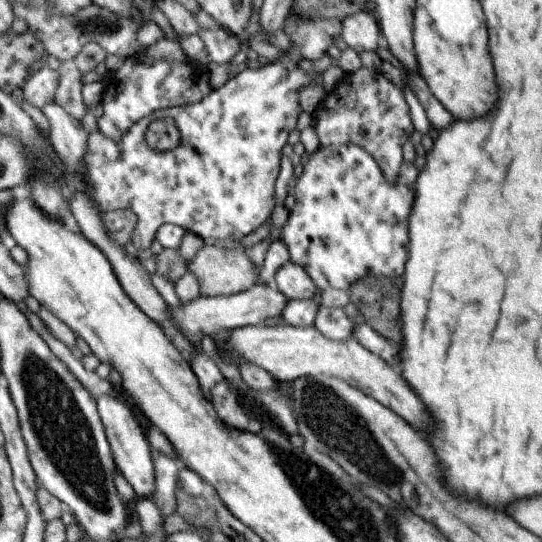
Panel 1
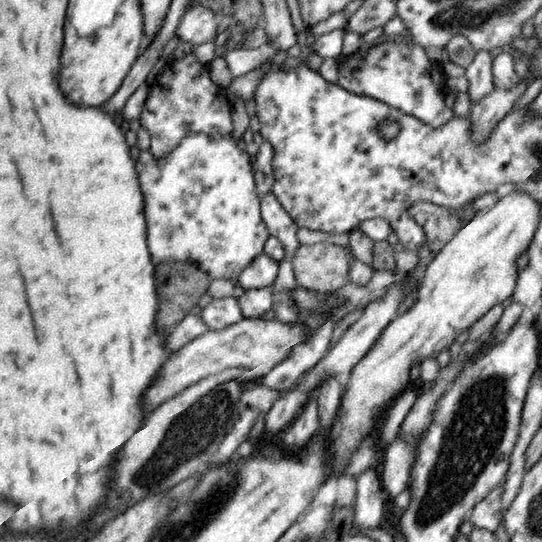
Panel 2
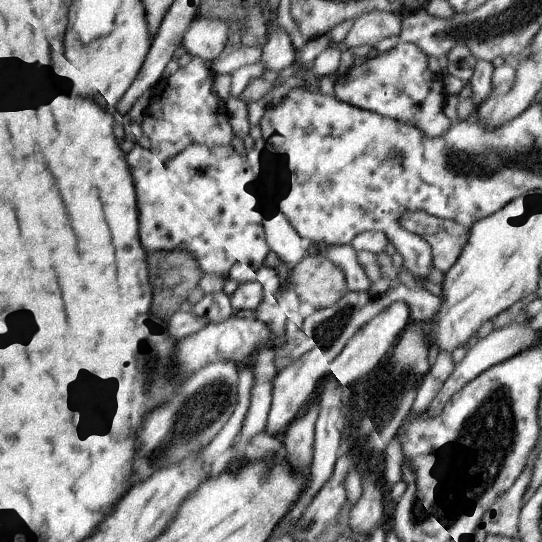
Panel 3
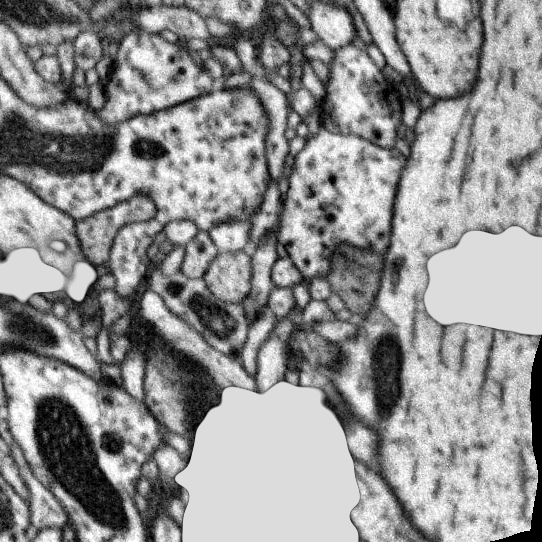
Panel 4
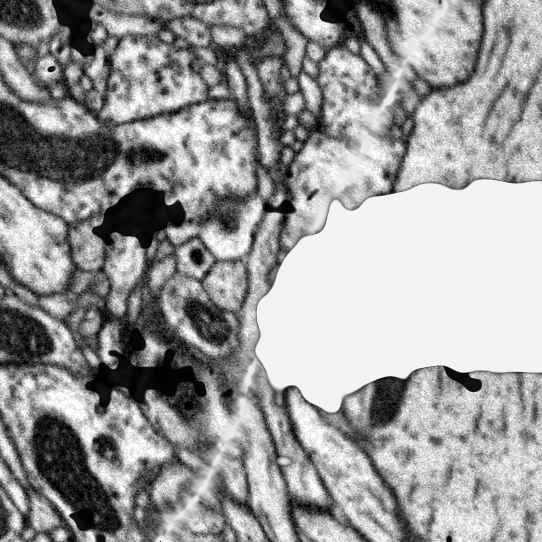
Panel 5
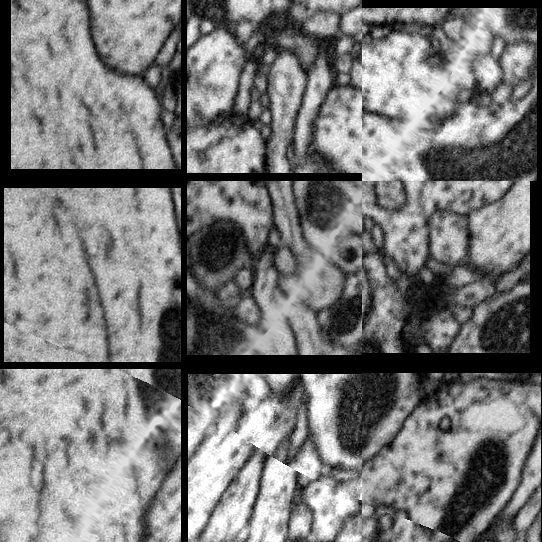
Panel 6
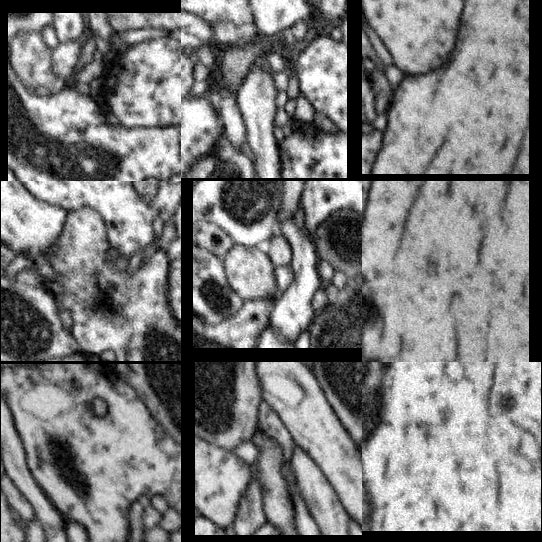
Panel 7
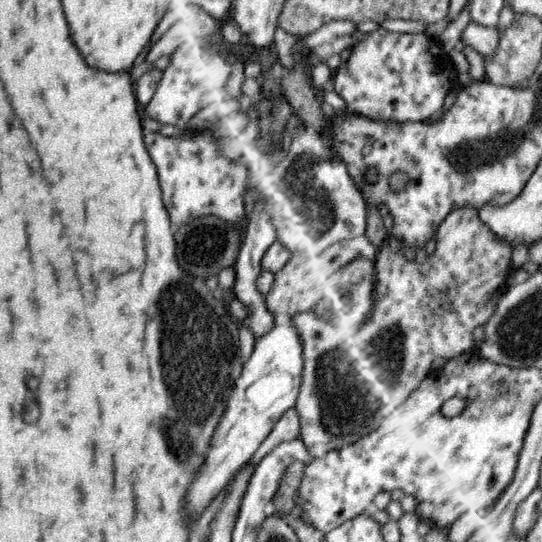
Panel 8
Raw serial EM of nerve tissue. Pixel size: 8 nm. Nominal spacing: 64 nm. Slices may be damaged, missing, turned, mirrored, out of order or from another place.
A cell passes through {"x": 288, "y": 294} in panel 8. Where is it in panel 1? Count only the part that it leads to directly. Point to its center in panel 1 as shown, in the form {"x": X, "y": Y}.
{"x": 221, "y": 272}

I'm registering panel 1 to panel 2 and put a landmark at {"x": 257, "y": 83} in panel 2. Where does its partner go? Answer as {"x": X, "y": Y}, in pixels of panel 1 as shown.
{"x": 291, "y": 88}

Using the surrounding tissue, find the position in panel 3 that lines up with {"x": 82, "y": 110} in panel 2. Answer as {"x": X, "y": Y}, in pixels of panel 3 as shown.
{"x": 68, "y": 107}

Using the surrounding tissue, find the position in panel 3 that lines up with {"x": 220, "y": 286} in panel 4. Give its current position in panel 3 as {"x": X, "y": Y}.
{"x": 328, "y": 294}

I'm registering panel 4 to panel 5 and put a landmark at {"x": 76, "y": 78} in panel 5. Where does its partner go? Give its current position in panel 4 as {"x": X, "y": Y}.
{"x": 79, "y": 72}

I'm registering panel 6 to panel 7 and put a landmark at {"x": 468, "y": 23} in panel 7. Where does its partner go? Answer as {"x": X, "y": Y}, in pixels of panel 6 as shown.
{"x": 83, "y": 17}

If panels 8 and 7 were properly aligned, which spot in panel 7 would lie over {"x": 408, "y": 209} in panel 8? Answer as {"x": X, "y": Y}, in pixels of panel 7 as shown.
{"x": 135, "y": 205}

